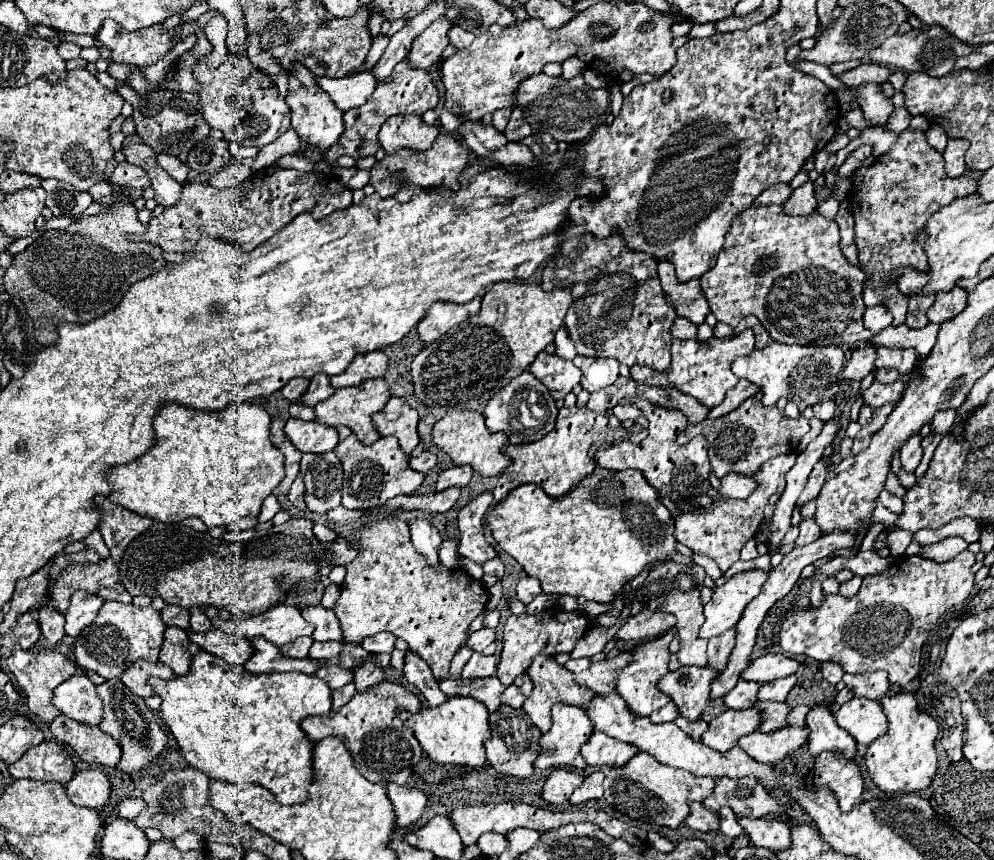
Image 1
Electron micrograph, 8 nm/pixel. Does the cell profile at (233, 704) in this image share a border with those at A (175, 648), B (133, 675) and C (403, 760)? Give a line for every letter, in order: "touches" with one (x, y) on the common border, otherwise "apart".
A: touches (189, 666)
B: touches (158, 678)
C: touches (311, 716)

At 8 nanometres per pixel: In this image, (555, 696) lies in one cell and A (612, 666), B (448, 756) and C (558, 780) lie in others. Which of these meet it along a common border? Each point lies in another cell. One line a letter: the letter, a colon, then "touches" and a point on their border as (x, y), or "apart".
A: touches (583, 685)
B: apart
C: apart

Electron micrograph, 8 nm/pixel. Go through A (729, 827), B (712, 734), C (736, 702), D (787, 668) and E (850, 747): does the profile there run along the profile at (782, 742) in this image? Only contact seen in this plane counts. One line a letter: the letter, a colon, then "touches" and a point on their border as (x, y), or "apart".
A: apart
B: touches (745, 735)
C: apart
D: apart
E: touches (808, 733)

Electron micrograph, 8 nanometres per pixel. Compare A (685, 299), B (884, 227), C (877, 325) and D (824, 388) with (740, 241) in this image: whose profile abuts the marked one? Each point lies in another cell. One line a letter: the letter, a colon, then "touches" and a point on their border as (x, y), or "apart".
A: touches (704, 294)
B: touches (865, 273)
C: touches (863, 323)
D: touches (805, 345)

